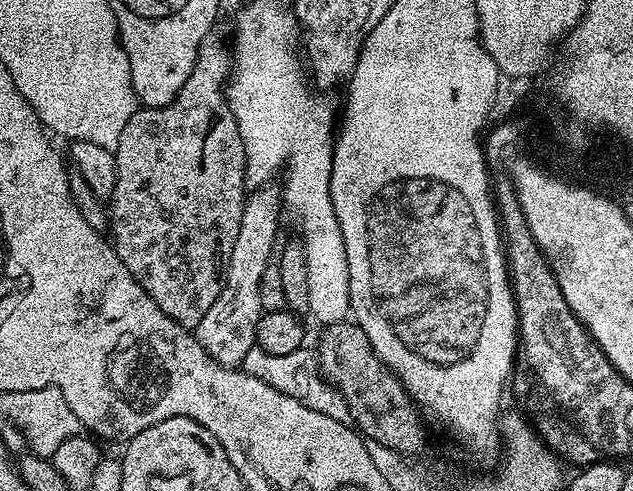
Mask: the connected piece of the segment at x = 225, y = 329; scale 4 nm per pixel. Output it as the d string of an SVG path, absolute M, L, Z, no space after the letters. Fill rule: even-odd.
M265 184L245 197L242 220L238 224L238 240L234 240L234 252L230 252L228 270L224 273L224 287L194 331L204 351L222 366L239 367L246 354L256 346L256 329L260 315L265 313L262 299L258 297L258 287L262 272L266 272L273 261L278 246L276 233L280 230L280 218L282 190L279 185Z

